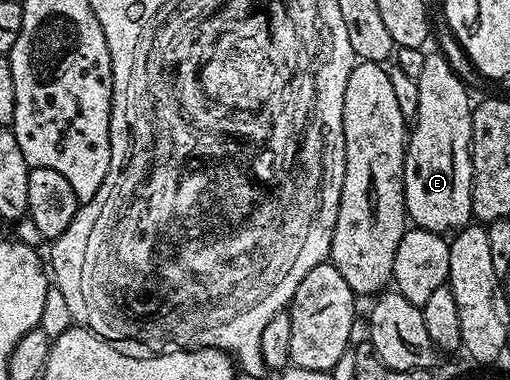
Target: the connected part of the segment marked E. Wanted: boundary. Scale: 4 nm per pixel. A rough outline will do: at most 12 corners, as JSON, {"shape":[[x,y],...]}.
{"shape":[[426,52],[402,189],[411,225],[472,220],[472,99]]}

